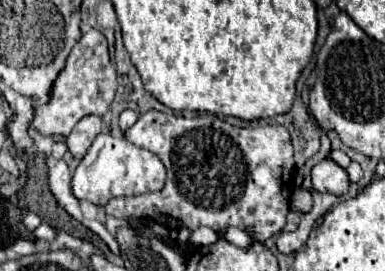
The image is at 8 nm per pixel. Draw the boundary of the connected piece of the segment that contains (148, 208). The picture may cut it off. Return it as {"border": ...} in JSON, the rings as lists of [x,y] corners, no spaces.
{"border":[[[149,110],[135,126],[125,132],[129,142],[135,146],[155,152],[167,168],[165,188],[155,194],[131,196],[131,198],[113,198],[105,206],[105,212],[115,218],[159,218],[171,216],[181,226],[189,230],[197,230],[199,226],[209,226],[217,234],[223,234],[229,226],[237,226],[249,232],[257,242],[265,242],[273,234],[279,234],[285,226],[285,218],[289,212],[289,196],[291,196],[291,174],[293,174],[293,146],[285,126],[267,124],[259,128],[237,128],[229,126],[215,114],[183,118],[175,114],[163,114],[159,110]]]}

